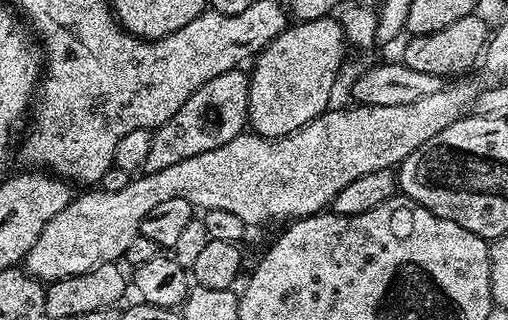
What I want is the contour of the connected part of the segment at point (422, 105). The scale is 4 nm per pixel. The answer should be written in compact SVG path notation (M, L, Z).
M456 79L444 88L434 91L434 95L422 95L422 99L417 99L415 103L398 103L398 107L382 107L381 105L362 105L359 103L353 104L353 109L336 109L337 107L329 108L327 113L318 115L310 123L306 123L306 127L302 127L298 131L288 133L285 137L271 138L260 137L251 131L240 133L234 139L230 139L230 143L222 143L222 147L214 147L214 151L202 151L202 155L190 155L190 159L182 159L182 163L174 163L174 167L162 167L162 171L154 171L153 173L141 172L139 175L133 176L130 183L126 183L126 187L122 187L122 191L102 191L99 187L93 188L91 191L84 191L81 195L73 196L73 199L65 209L60 211L58 215L54 215L54 219L50 219L50 223L46 223L46 227L42 227L42 235L38 235L38 239L34 242L34 247L30 247L30 251L24 256L22 265L23 268L37 281L41 283L51 283L58 279L66 279L70 275L82 275L86 271L90 271L94 267L102 267L119 262L125 256L128 248L132 245L132 240L140 235L140 224L142 219L146 219L146 215L153 207L159 207L161 203L174 199L186 199L186 203L190 203L197 210L207 211L217 209L218 211L230 211L230 215L238 215L238 219L242 219L245 226L260 225L263 221L284 221L283 223L291 222L293 219L302 217L313 217L314 214L327 210L331 206L333 199L338 195L338 191L342 191L342 187L347 187L349 183L354 183L354 179L358 179L361 175L370 175L370 171L382 171L383 169L395 170L400 162L406 159L406 155L414 155L414 151L418 151L418 147L422 147L422 143L426 143L426 139L434 139L434 135L438 135L438 131L446 131L446 127L450 127L450 123L454 123L459 117L465 116L469 112L470 106L475 102L482 90L481 83L476 81L464 81L468 79Z

